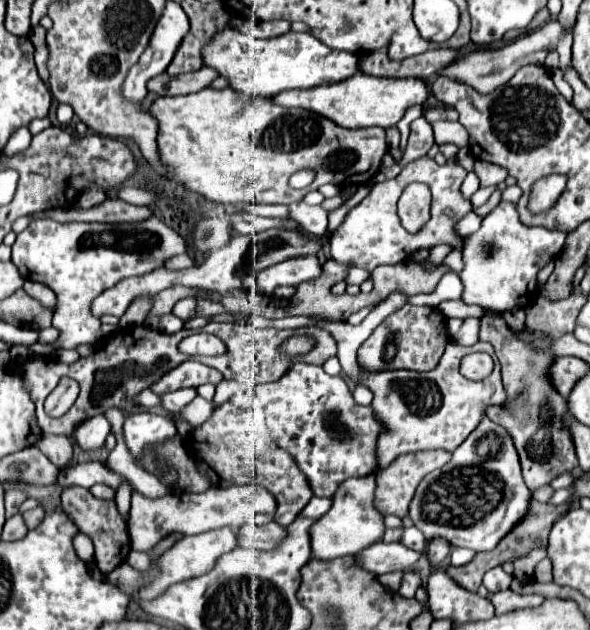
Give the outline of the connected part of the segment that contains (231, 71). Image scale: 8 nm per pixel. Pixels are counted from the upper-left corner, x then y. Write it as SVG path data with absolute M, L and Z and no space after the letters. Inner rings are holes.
M226 26L218 34L214 34L206 50L202 50L202 60L204 60L204 66L218 70L218 76L224 76L232 90L252 98L272 96L284 90L334 84L358 72L356 54L330 50L312 34L288 32L278 38L260 40L260 38L242 34L232 26Z

